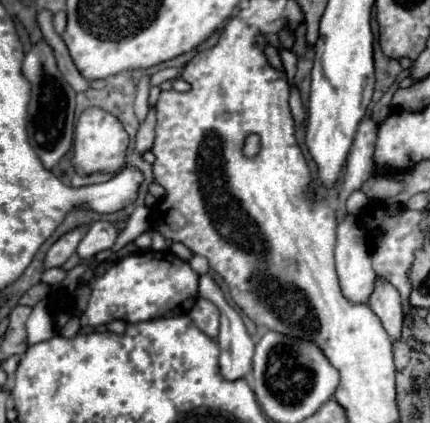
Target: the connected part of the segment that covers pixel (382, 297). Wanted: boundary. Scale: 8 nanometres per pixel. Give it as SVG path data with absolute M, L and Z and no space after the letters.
M378 279L376 281L376 289L370 295L368 307L376 313L376 317L382 323L382 327L390 335L390 339L392 341L400 341L404 315L402 315L402 305L400 305L398 291L390 283Z

